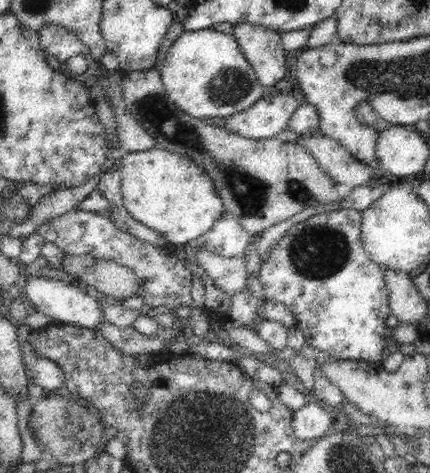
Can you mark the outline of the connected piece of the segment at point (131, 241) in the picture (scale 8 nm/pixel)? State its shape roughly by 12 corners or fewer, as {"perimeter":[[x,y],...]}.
{"perimeter":[[78,210],[40,225],[44,243],[134,270],[145,309],[191,305],[193,273],[168,246]]}

